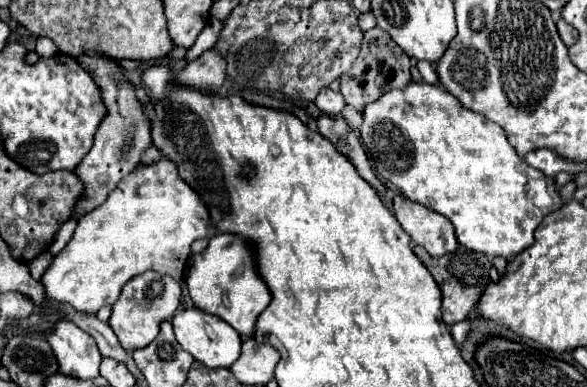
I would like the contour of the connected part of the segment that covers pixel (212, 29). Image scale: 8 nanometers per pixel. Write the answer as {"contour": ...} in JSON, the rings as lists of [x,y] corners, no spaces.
{"contour":[[[210,18],[210,22],[206,22],[202,34],[198,36],[198,40],[194,42],[194,46],[188,48],[186,52],[186,62],[198,58],[200,54],[204,54],[208,48],[212,48],[218,40],[218,34],[220,34],[220,28],[222,28],[222,22],[216,20],[216,18]]]}

